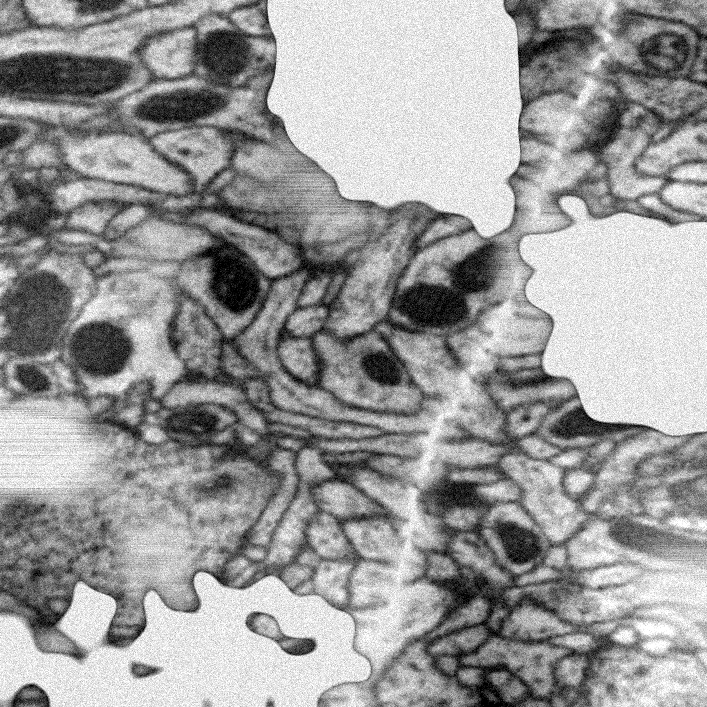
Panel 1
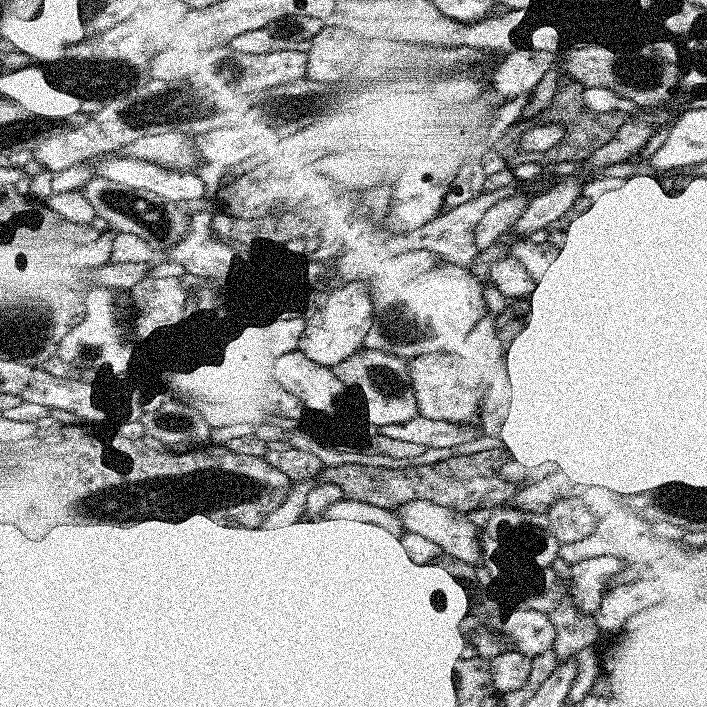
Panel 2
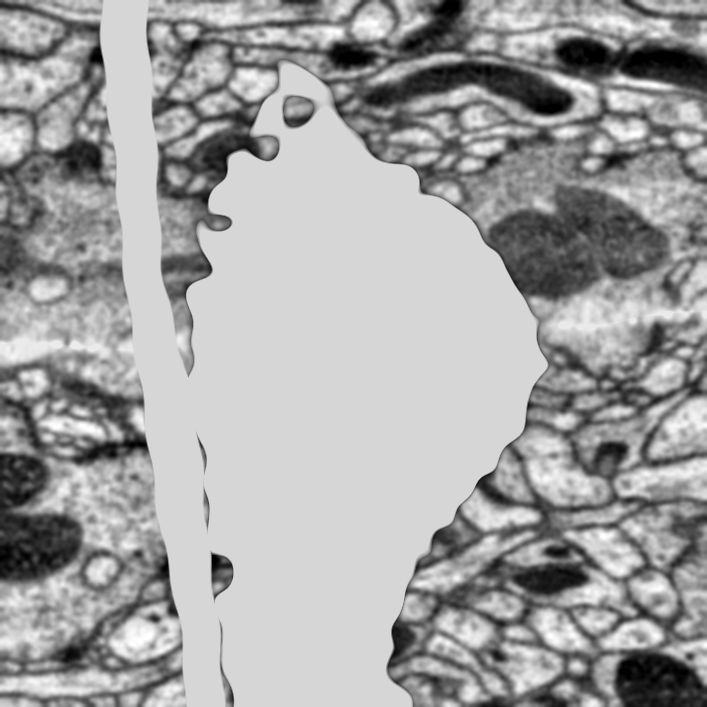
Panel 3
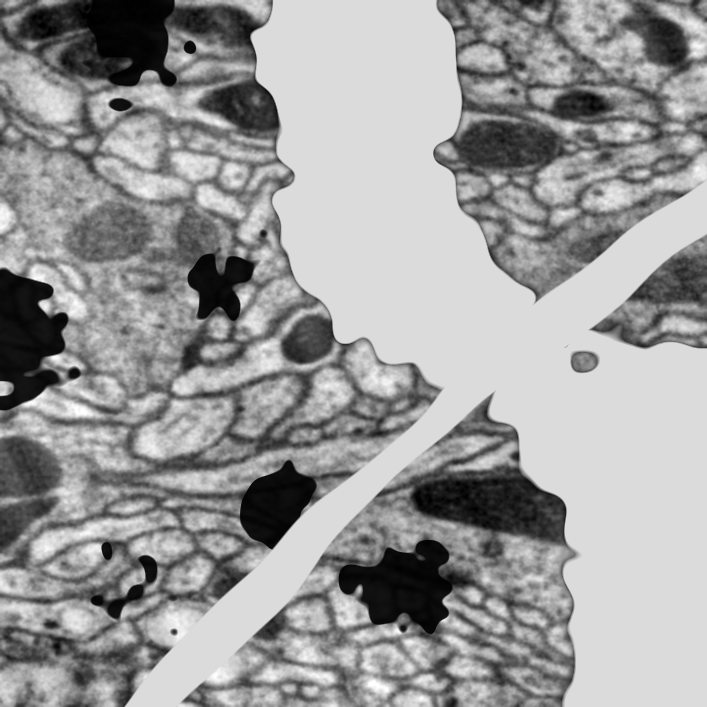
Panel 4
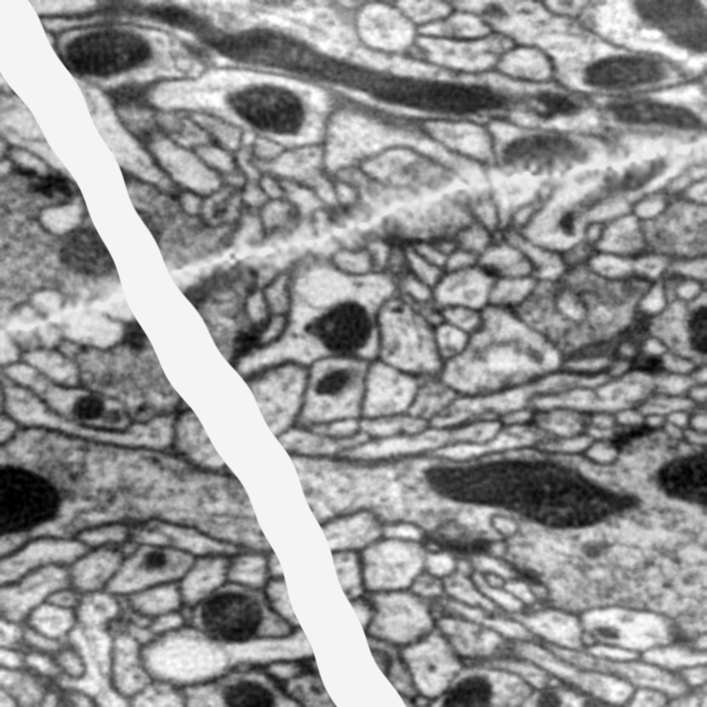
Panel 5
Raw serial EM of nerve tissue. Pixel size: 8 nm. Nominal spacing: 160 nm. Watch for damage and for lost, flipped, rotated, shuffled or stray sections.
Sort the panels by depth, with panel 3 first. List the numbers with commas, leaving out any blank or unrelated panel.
3, 4, 5, 2, 1

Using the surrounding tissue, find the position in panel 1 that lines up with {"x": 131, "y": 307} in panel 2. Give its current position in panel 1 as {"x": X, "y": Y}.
{"x": 141, "y": 302}

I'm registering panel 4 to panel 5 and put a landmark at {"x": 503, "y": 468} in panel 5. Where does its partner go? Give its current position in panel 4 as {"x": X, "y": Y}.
{"x": 487, "y": 488}

